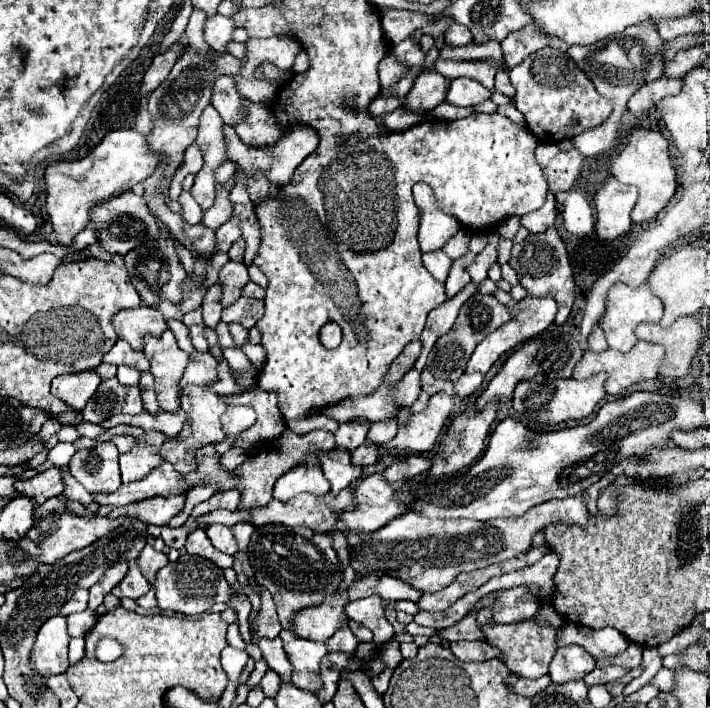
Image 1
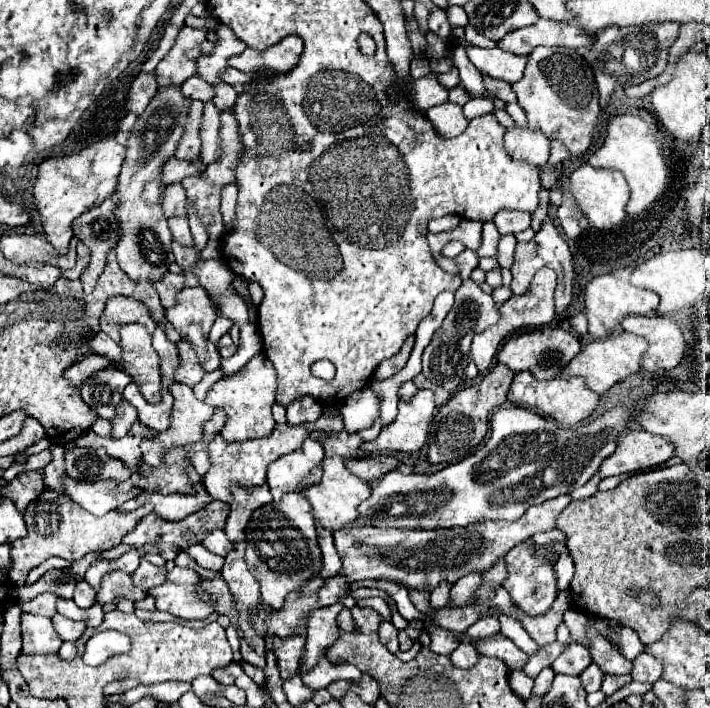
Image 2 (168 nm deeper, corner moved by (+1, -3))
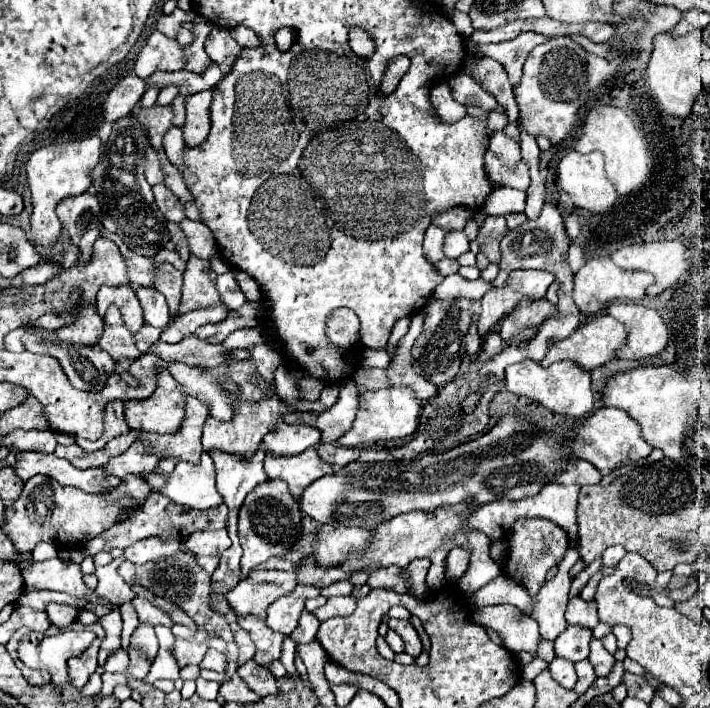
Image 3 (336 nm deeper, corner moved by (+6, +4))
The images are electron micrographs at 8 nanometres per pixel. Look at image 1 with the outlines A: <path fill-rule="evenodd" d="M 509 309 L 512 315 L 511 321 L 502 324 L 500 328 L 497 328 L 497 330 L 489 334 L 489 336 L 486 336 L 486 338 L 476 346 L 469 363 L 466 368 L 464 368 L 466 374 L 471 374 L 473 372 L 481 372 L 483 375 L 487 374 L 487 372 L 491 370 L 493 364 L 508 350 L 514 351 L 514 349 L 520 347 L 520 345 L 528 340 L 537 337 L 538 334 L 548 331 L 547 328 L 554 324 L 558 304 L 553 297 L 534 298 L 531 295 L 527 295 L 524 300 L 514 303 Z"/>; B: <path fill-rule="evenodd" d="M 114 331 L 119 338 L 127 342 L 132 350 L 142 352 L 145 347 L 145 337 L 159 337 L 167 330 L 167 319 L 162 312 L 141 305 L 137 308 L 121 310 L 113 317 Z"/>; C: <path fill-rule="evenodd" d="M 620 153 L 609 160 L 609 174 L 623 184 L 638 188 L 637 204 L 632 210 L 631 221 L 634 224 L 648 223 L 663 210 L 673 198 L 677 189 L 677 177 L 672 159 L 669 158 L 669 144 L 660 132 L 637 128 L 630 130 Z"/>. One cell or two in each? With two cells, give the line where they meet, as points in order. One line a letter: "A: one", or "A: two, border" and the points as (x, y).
A: one
B: one
C: one

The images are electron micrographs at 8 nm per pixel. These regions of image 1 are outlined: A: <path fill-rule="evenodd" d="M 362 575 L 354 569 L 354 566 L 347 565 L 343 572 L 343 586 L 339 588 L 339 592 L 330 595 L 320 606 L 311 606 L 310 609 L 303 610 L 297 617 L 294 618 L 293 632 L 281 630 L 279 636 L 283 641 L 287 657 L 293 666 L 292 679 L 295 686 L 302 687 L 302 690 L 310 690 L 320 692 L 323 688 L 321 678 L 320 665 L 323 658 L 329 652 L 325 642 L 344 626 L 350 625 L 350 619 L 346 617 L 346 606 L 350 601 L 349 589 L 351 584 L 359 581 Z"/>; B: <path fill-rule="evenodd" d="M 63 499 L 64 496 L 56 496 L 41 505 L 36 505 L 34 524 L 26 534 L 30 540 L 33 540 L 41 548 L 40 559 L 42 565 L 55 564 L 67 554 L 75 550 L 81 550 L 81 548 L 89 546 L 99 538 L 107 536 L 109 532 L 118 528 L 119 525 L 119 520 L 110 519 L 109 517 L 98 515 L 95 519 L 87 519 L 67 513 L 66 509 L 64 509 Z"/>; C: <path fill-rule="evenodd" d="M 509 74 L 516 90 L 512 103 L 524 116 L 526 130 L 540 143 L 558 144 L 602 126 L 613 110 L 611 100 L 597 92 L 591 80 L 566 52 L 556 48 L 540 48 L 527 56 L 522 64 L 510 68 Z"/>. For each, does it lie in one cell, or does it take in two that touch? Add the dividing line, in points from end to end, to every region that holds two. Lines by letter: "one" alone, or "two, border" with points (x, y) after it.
A: two, border (293, 632), (300, 637), (324, 642)
B: one
C: one

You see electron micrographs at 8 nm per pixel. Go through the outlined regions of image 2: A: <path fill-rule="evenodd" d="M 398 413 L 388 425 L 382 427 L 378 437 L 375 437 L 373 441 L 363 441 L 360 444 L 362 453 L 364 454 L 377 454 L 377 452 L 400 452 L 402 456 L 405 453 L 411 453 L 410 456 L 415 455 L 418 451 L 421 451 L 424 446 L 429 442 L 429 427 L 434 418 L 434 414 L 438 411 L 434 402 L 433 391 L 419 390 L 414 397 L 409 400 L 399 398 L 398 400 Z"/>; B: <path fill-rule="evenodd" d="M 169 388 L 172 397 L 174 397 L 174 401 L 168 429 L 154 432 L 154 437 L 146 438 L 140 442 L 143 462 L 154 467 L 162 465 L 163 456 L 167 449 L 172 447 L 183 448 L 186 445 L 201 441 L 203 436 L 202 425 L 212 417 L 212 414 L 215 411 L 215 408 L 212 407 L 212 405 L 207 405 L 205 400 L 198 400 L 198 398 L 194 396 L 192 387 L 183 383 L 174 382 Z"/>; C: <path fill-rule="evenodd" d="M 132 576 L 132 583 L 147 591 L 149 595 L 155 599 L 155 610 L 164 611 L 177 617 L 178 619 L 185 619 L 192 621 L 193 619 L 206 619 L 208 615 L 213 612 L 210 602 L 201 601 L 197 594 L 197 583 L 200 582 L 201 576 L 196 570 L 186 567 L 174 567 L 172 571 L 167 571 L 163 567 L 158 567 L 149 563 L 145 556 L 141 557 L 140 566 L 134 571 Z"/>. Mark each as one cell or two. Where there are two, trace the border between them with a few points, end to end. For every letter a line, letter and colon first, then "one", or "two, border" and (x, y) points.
A: one
B: one
C: two, border (167, 571), (166, 579), (147, 592)

